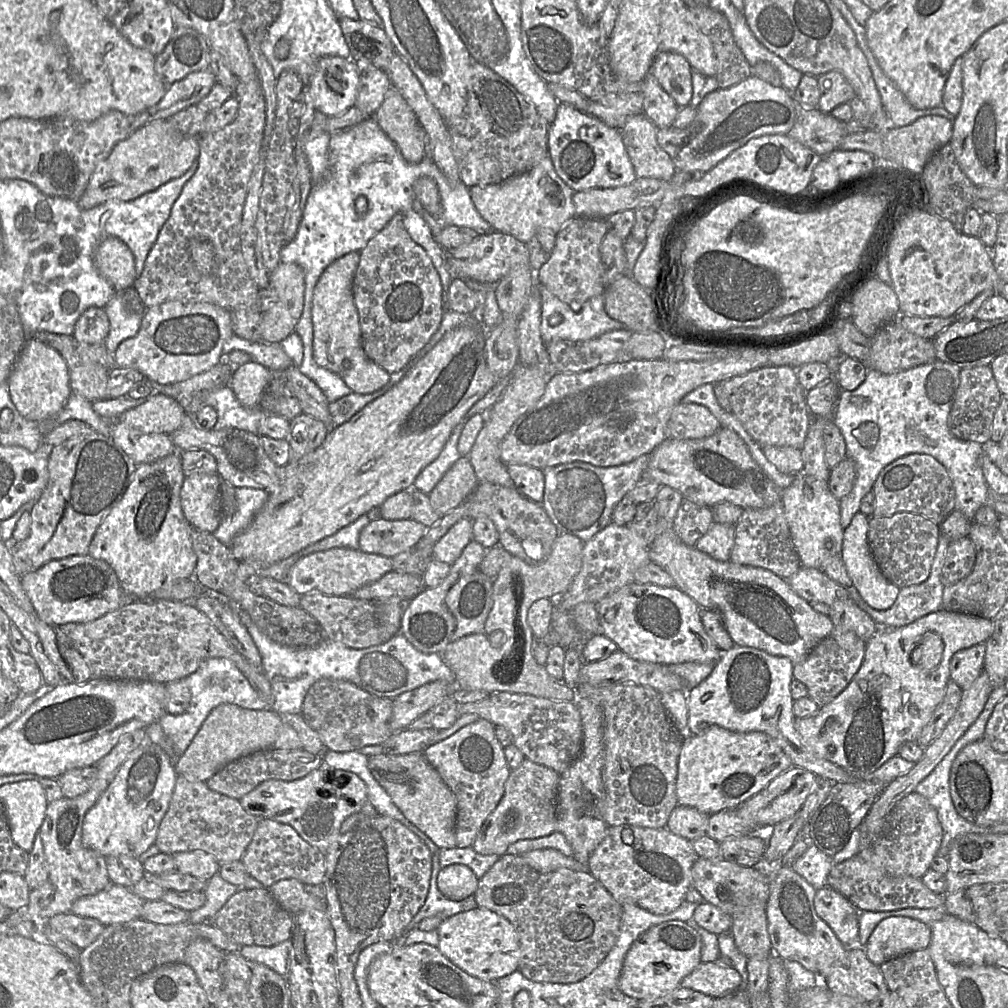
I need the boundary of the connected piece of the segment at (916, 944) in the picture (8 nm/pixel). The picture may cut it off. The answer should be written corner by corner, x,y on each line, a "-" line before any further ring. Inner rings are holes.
889,917
878,923
863,946
863,950
872,964
879,967
905,953
927,948
930,945
931,936
931,927
926,923
908,917

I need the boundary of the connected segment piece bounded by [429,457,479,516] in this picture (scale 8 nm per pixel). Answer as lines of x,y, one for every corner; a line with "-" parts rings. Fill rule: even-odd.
461,457
430,492
430,503
440,516
447,514
468,499
478,483
469,457

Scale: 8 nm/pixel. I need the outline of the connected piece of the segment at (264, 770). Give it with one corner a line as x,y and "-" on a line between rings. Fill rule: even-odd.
302,748
297,750
260,750
225,765
206,781
206,786
212,791
240,800
264,781
271,779
294,781
303,778
319,768
323,763
322,759
323,755
315,755

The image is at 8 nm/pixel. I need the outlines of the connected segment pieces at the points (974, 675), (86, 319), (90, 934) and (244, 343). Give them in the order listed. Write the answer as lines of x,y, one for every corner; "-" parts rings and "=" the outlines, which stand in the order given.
984,643
957,651
950,660
950,680
963,690
969,688
984,670
985,651
986,645
=
90,307
78,318
73,336
87,344
104,343
110,329
109,319
103,308
=
72,913
56,915
48,921
48,925
80,950
90,946
106,928
95,919
=
233,335
224,344
224,354
232,350
246,352
250,355
251,361
272,372
285,371
293,364
280,343
253,342

